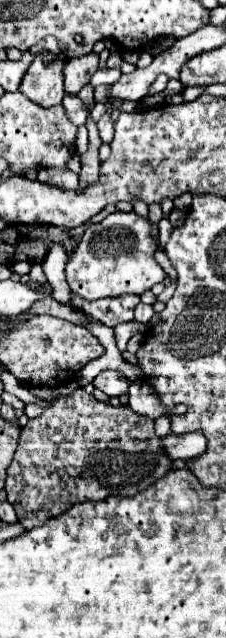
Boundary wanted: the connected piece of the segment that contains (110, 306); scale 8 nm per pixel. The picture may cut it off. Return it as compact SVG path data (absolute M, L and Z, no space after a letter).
M72 292L70 298L72 298L72 304L76 304L86 314L90 314L92 318L96 318L102 324L112 326L112 328L116 324L130 322L134 318L134 306L140 302L140 296L136 296L136 294L122 294L116 298L102 298L102 300L88 302Z

